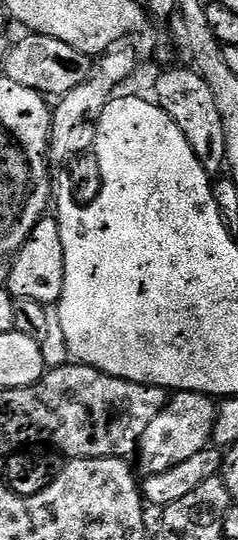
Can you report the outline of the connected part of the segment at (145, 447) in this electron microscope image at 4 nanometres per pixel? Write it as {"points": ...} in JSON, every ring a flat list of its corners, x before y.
{"points":[[176,392,160,409,159,414,145,427,145,435,141,435,137,446,137,469,143,477,161,475,161,471,169,471,169,467,177,467,177,463,185,463,197,451,208,448,215,436,215,414,217,401,205,393]]}

